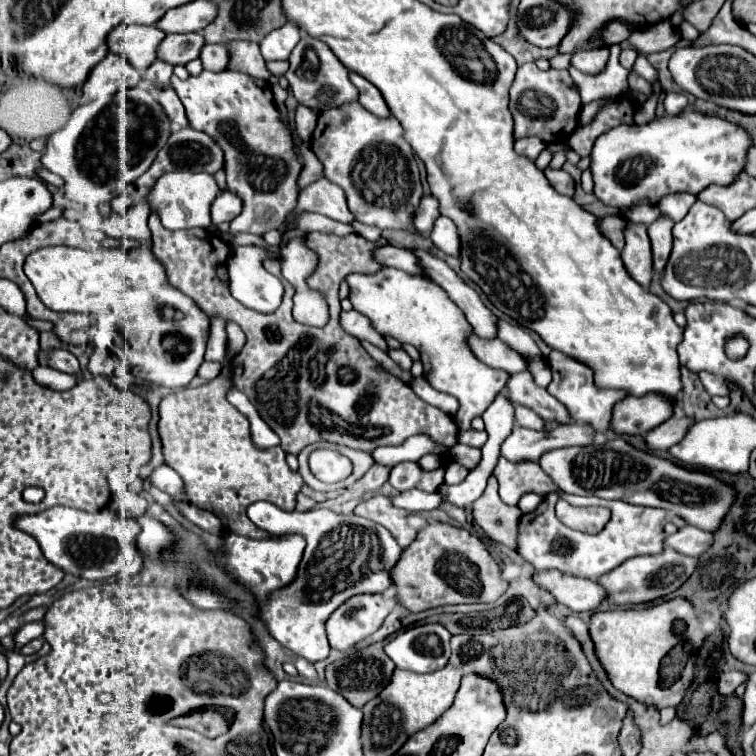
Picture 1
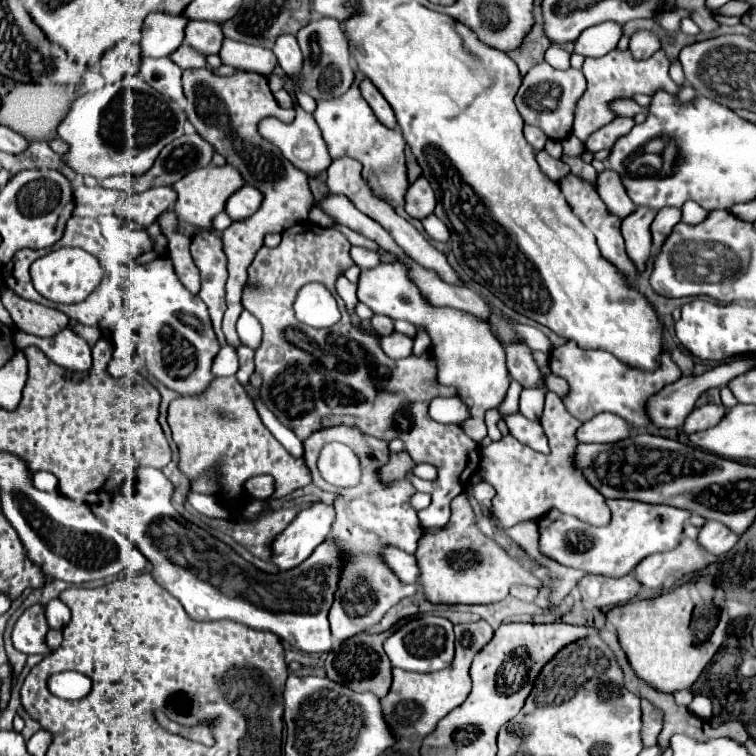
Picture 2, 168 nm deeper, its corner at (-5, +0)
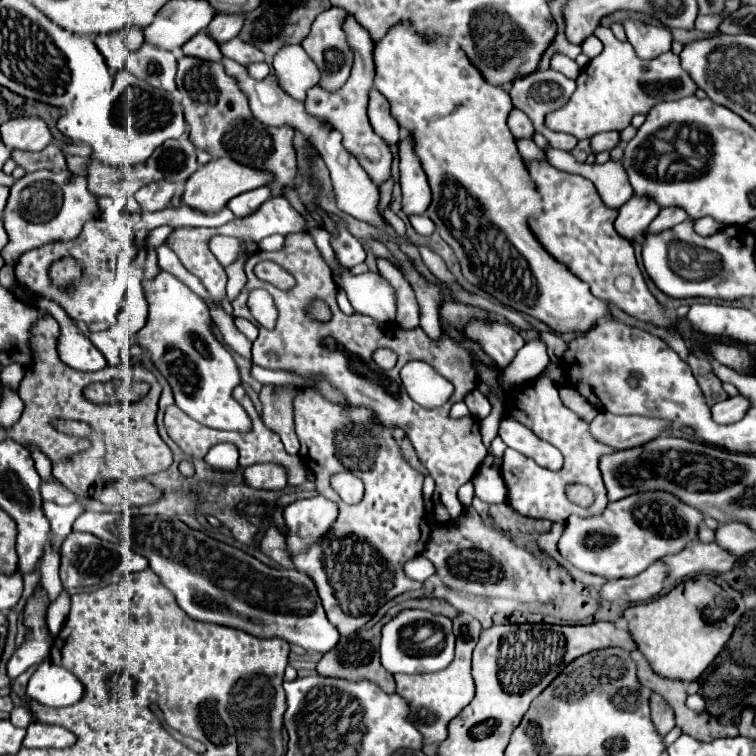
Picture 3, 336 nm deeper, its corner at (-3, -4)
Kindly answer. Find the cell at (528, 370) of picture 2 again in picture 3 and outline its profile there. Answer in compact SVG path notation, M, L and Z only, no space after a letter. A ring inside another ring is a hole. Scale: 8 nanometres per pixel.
M478 320L470 322L466 328L466 334L468 338L476 340L500 368L506 368L516 356L516 352L524 346L524 340L514 326L500 324L496 320L488 324Z

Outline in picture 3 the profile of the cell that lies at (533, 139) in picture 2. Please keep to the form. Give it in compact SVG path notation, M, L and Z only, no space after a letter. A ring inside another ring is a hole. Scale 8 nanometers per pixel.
M512 110L512 114L508 116L508 126L510 126L510 132L514 134L514 138L532 138L534 136L534 126L532 122L528 120L528 116L524 116L524 112L520 110Z

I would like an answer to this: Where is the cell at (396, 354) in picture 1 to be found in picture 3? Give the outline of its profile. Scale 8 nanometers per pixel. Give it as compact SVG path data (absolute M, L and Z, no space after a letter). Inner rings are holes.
M378 348L374 352L374 362L380 368L394 368L396 366L396 352L394 350L388 350L388 348Z

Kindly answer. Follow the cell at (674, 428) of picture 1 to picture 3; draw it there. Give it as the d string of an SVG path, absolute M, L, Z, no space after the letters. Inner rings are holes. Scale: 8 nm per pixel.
M734 396L734 398L728 398L724 402L718 402L714 404L710 410L712 410L712 420L718 422L718 424L734 424L738 420L744 418L744 412L750 408L748 400L744 400L744 396Z

